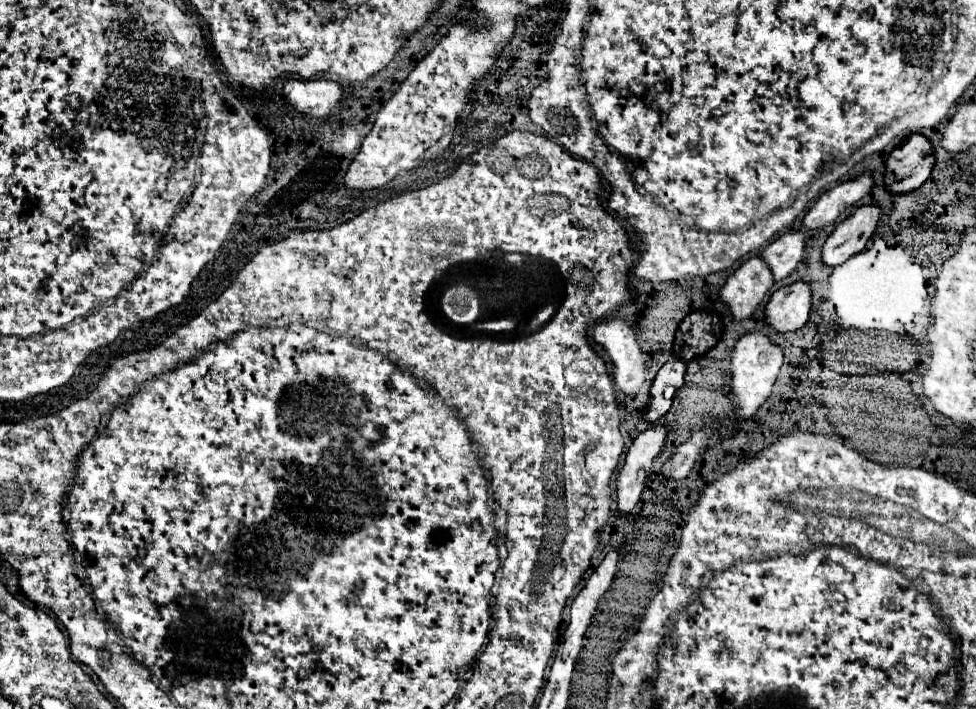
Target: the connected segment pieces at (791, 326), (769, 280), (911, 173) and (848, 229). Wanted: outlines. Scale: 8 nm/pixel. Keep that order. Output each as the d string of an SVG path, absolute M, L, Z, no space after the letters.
M793 282L779 288L765 308L767 322L775 326L779 334L799 330L809 320L811 298L813 292L807 282Z
M753 256L729 276L721 290L721 300L729 304L735 318L749 318L773 284L775 278L765 260L761 256Z
M909 134L887 158L885 186L891 192L911 192L919 188L935 166L931 140L923 134Z
M877 204L859 206L827 238L827 242L823 246L823 262L829 266L843 264L853 254L861 252L865 248L867 240L875 234L879 220L881 220L881 208Z

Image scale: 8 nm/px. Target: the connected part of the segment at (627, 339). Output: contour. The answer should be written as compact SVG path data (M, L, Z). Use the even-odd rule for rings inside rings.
M605 320L593 328L593 338L613 360L615 386L627 396L643 392L647 386L647 366L629 324L625 320Z

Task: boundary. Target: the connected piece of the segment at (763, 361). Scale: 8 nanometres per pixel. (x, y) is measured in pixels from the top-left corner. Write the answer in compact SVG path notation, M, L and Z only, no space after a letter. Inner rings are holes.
M751 330L745 336L739 338L739 342L735 344L733 350L733 358L731 358L731 392L737 396L735 402L735 418L739 420L747 420L751 418L757 408L767 400L767 396L771 394L771 386L779 374L779 368L783 364L783 350L781 346L777 346L769 336L765 336L763 332Z

